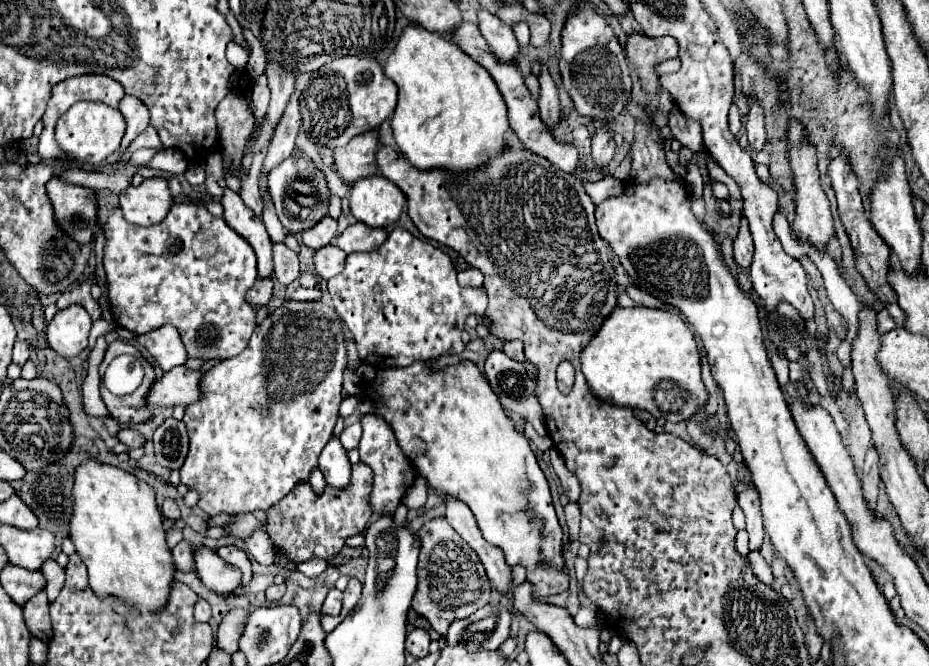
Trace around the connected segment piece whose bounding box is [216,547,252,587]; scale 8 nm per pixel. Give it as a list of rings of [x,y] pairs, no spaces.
[[[220,547],[216,551],[226,563],[238,567],[242,571],[242,587],[246,587],[252,579],[252,565],[250,565],[250,559],[246,557],[246,553],[238,547]]]

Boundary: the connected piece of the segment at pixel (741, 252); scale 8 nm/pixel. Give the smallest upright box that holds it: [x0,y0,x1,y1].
[734,219,754,271]

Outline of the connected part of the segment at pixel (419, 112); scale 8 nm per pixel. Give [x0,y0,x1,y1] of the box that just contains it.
[384,23,508,171]

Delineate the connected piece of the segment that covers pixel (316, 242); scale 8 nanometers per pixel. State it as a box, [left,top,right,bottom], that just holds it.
[302,215,336,249]

